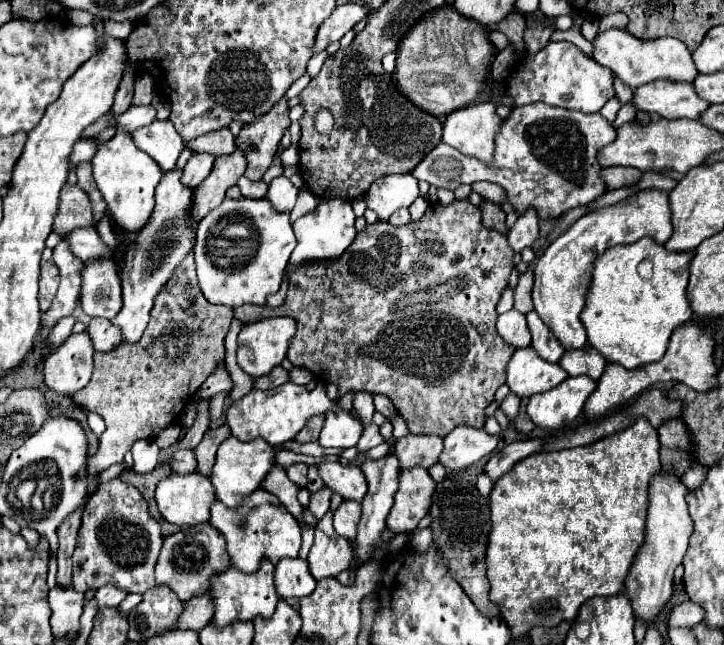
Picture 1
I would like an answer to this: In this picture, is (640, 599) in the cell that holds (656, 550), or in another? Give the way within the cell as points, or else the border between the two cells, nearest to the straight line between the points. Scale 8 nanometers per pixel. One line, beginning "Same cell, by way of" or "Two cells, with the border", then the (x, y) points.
Same cell, by way of (654, 597)

